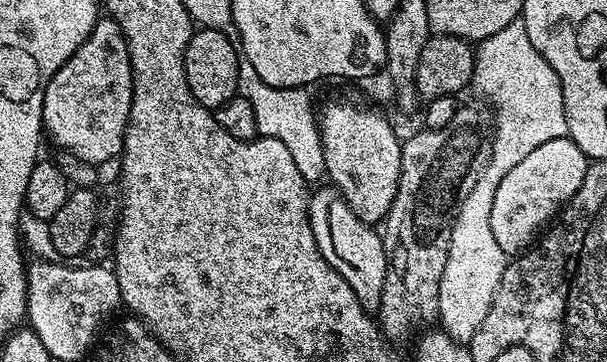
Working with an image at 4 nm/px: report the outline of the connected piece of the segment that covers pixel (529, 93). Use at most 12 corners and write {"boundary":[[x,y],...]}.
{"boundary":[[524,22],[480,40],[493,152],[453,220],[439,323],[468,344],[507,256],[499,181],[566,137],[563,89]]}

